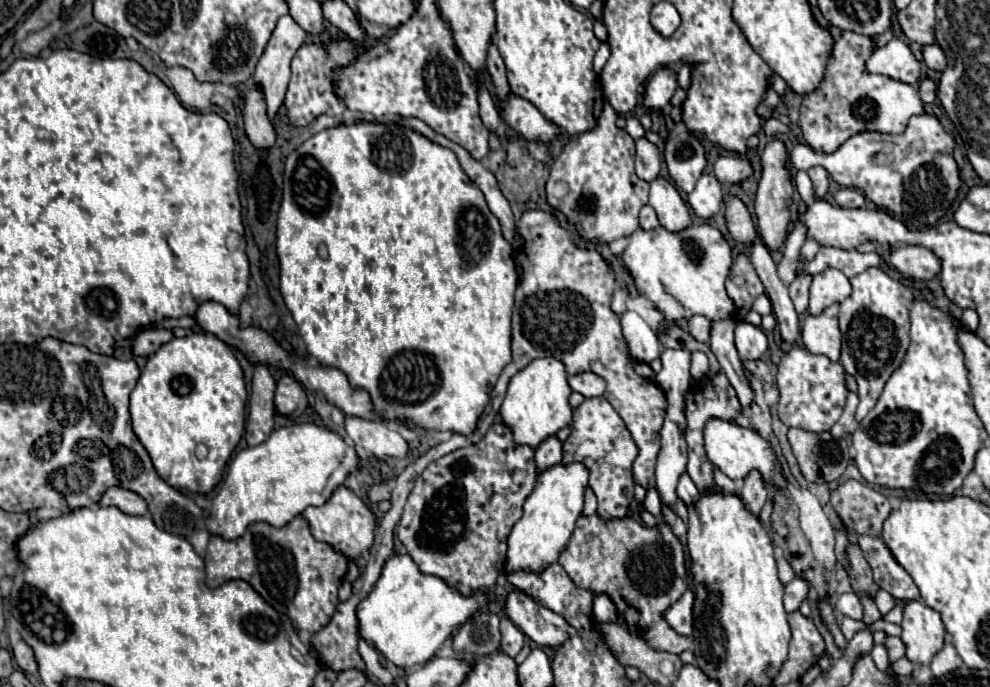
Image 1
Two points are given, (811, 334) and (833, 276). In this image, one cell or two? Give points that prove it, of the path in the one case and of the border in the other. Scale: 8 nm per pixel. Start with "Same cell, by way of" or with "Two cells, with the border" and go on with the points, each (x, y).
Two cells, with the border (807, 313), (814, 316), (821, 315), (821, 313), (823, 313), (825, 309), (832, 307), (834, 304), (840, 304)

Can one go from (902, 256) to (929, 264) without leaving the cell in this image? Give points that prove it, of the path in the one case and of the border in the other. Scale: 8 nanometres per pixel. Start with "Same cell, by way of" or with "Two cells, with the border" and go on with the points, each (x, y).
Same cell, by way of (923, 258)

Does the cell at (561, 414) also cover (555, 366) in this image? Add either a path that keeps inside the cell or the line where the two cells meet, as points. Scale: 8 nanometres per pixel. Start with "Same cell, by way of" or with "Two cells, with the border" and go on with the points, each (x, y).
Same cell, by way of (555, 390)

